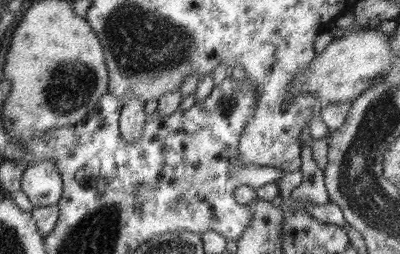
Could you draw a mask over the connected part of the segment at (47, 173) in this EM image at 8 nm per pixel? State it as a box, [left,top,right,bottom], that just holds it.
[21,159,63,207]

